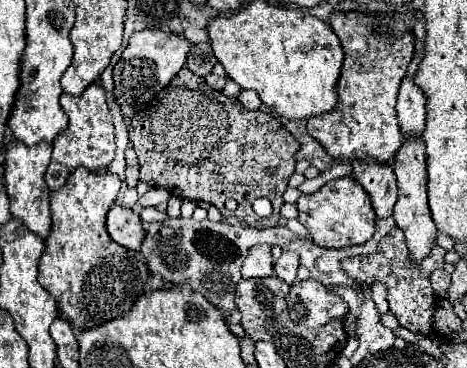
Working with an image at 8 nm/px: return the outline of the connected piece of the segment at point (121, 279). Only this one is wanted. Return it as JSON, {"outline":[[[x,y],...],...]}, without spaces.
{"outline":[[[76,168],[66,184],[50,194],[52,230],[38,262],[38,282],[58,304],[60,314],[76,332],[100,326],[132,308],[144,292],[150,276],[140,252],[122,248],[106,234],[106,212],[120,190],[120,178],[112,172]]]}

